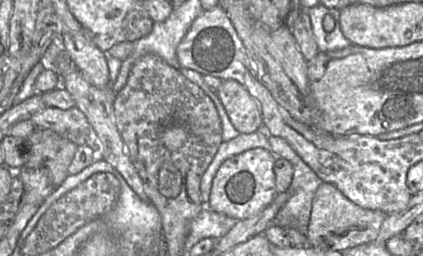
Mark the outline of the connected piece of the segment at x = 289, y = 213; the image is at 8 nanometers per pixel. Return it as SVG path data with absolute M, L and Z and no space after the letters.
M269 136L268 140L271 152L277 158L288 160L294 169L292 183L287 190L290 198L276 215L272 224L285 228L292 227L306 235L313 198L323 181L284 139Z

